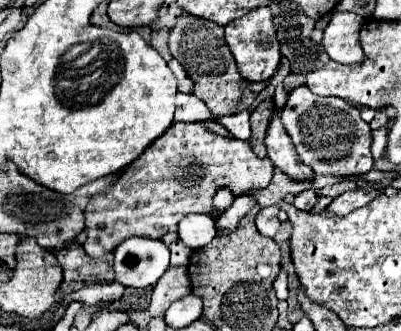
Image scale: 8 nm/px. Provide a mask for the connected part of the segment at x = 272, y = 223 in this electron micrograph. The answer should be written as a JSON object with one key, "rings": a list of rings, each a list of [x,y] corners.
{"rings":[[[266,206],[260,208],[258,216],[256,216],[256,228],[262,236],[274,238],[274,234],[278,232],[280,220],[278,220],[278,206]]]}

